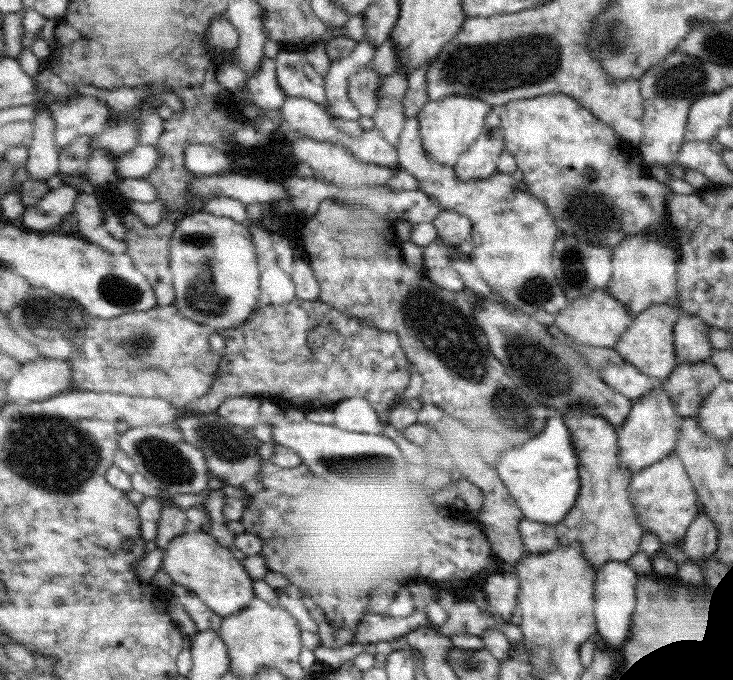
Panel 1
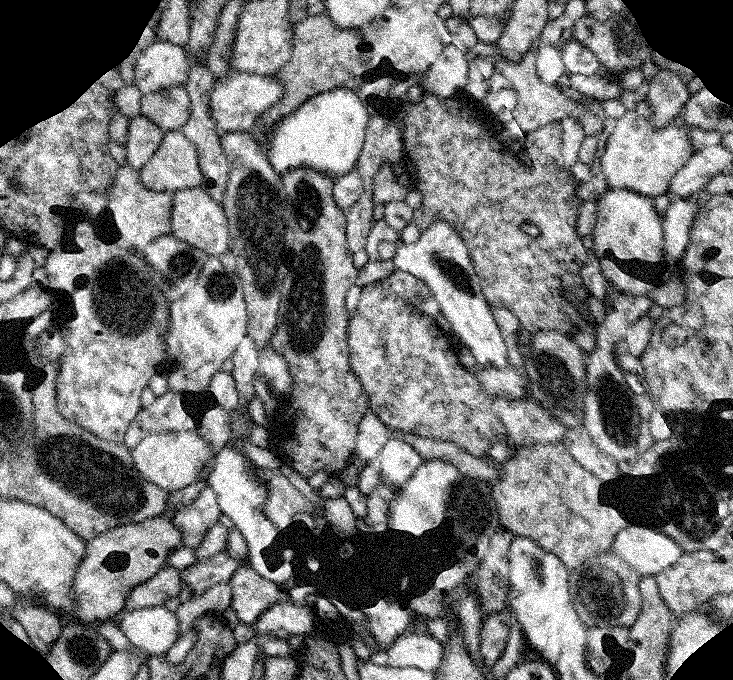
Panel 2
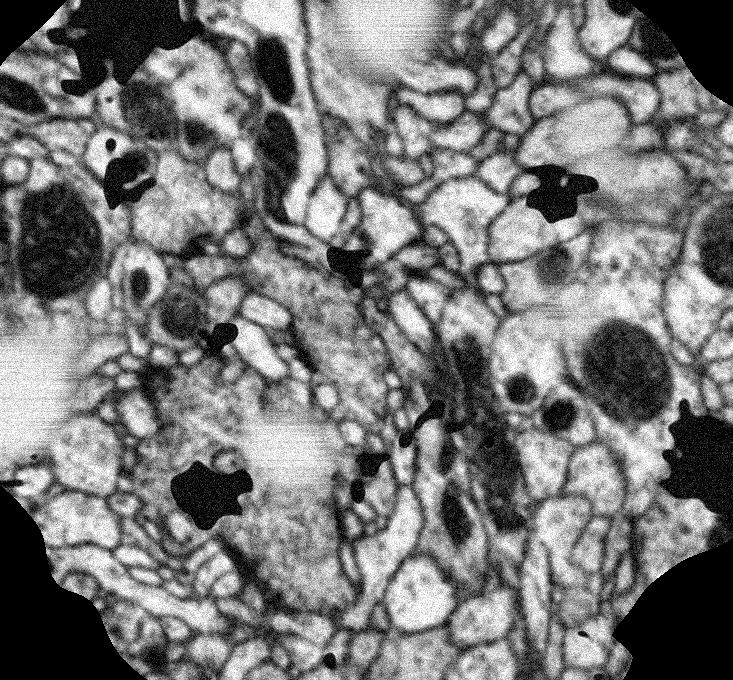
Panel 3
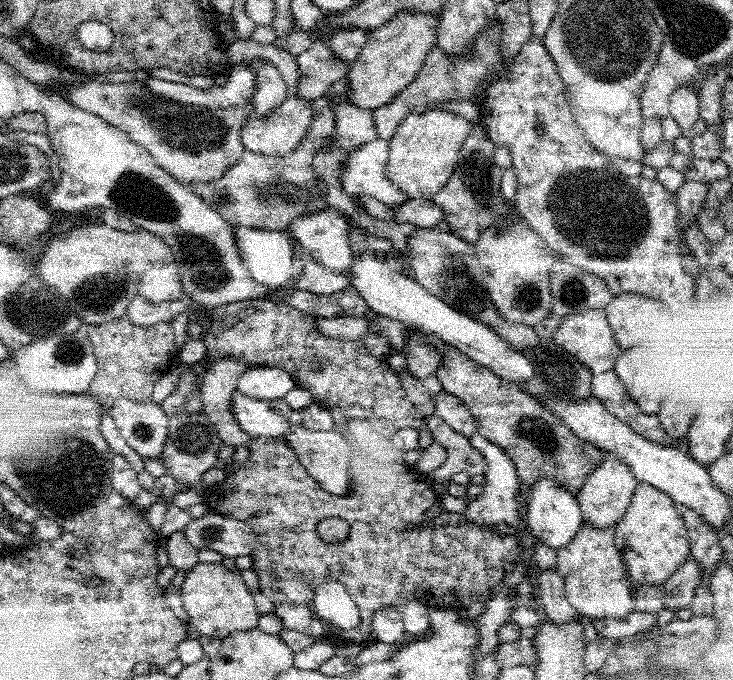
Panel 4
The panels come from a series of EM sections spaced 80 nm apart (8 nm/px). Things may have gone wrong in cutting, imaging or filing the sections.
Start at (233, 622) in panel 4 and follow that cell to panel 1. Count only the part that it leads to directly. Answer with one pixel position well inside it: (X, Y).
(196, 560)

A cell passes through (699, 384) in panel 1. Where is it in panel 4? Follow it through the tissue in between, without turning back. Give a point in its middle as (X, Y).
(678, 410)

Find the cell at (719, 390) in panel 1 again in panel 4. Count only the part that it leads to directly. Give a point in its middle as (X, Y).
(715, 423)

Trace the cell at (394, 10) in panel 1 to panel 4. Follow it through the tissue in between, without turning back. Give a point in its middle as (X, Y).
(347, 46)

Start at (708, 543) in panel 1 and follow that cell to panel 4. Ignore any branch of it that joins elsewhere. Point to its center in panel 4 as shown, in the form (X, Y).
(680, 588)

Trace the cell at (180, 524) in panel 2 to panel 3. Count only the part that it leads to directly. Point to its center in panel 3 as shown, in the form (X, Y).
(499, 170)

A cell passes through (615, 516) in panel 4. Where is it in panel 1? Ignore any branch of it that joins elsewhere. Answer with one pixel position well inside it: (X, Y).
(650, 434)

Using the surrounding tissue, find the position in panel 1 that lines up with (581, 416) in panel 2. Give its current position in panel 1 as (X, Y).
(180, 432)

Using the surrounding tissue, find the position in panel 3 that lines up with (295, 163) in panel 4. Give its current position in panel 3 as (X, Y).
(416, 161)

